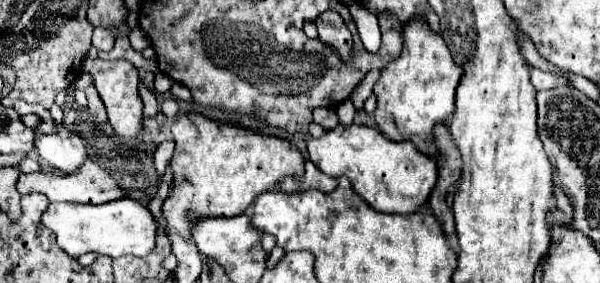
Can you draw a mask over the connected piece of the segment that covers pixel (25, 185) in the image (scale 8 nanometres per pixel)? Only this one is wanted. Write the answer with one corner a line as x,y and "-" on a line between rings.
86,160
74,174
50,174
50,172
38,172
38,174
20,174
18,184
16,184
20,194
30,194
30,192
40,192
44,194
50,202
80,202
80,204
104,204
118,200
122,194
120,184
110,178
96,162

